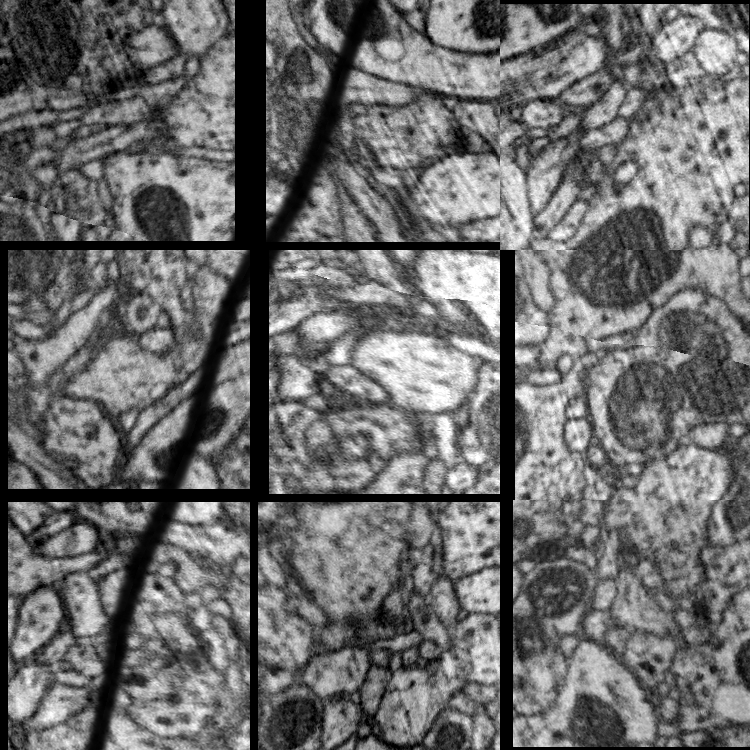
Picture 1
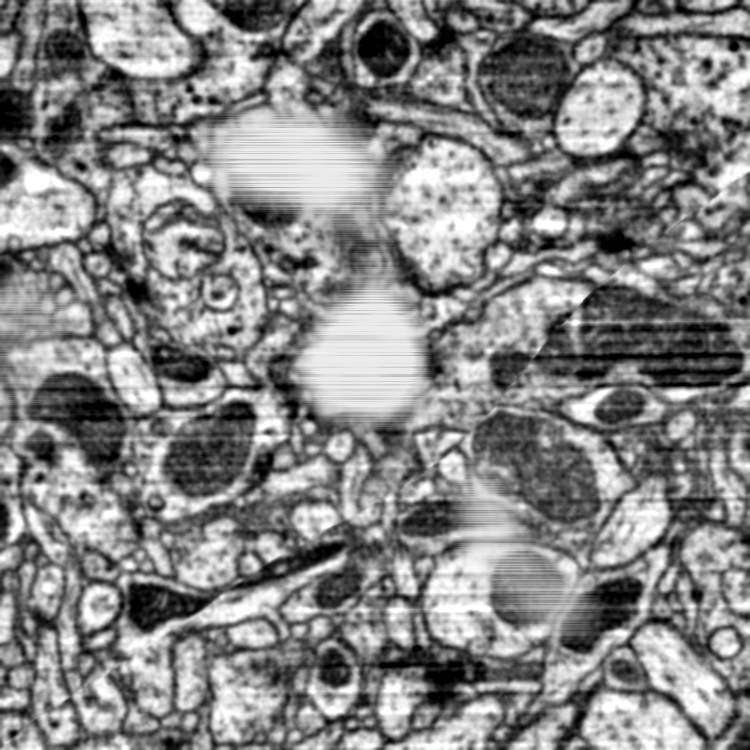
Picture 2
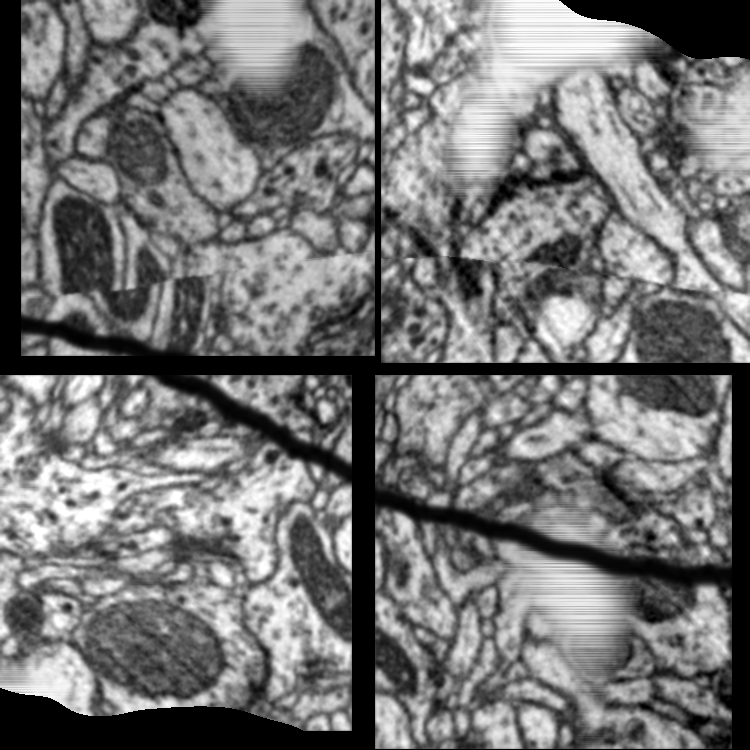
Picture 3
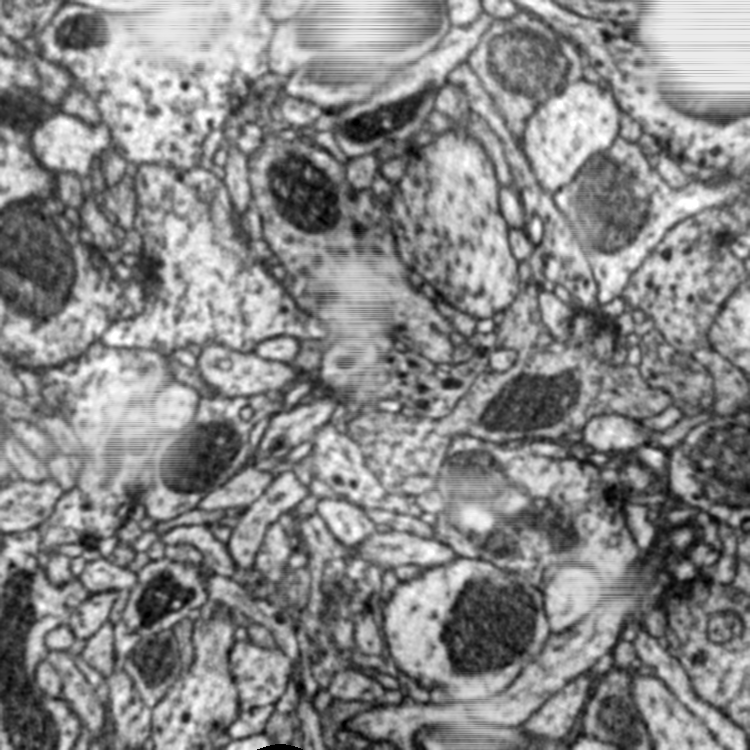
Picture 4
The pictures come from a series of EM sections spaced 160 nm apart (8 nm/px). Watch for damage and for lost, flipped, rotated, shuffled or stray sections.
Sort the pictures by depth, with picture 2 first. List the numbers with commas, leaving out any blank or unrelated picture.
2, 4, 3, 1

